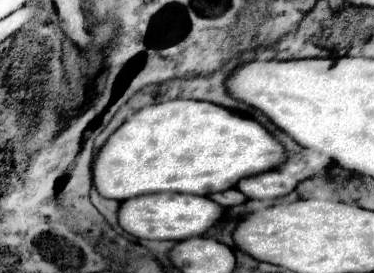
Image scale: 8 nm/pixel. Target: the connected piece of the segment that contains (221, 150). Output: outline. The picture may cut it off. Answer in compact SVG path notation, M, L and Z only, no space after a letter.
M171 100L171 102L151 104L151 106L145 106L145 108L137 110L135 114L131 114L131 116L107 138L107 142L103 144L103 148L99 150L99 154L97 154L95 160L93 160L93 184L95 184L97 192L99 192L103 198L113 198L113 200L119 200L119 202L123 202L125 198L135 198L135 196L151 194L151 192L185 192L185 194L207 196L207 194L213 194L213 192L223 192L223 190L233 188L235 182L239 182L239 178L245 178L247 174L259 174L259 172L263 172L263 170L277 168L283 160L285 160L285 150L283 150L283 146L281 146L257 120L239 116L239 114L235 114L235 112L223 108L223 106L209 104L209 102L199 102L199 100Z

